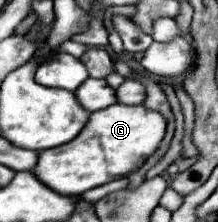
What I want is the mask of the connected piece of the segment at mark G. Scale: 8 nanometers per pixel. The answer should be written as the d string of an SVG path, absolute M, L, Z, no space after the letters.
M113 104L105 110L93 112L85 130L81 130L79 138L73 142L39 152L39 162L33 172L51 190L65 196L81 196L91 188L121 176L129 176L139 166L143 166L143 162L157 150L159 142L163 140L165 128L167 122L157 110L145 106Z

